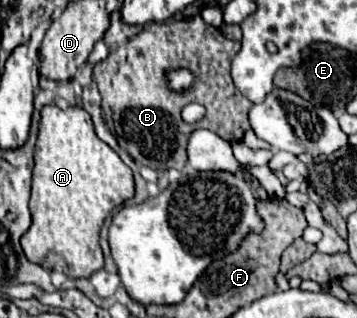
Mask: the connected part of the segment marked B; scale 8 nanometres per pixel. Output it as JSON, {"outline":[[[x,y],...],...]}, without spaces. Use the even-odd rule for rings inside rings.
{"outline":[[[200,16],[178,22],[150,24],[124,46],[112,50],[108,58],[94,66],[94,82],[102,96],[102,106],[112,110],[114,132],[118,144],[138,162],[158,172],[176,168],[182,170],[186,164],[186,142],[192,130],[206,128],[216,132],[220,138],[234,142],[242,140],[250,128],[248,112],[252,102],[236,90],[230,64],[240,42],[226,38],[218,28],[204,24]],[[172,66],[188,66],[198,74],[198,92],[176,94],[168,90],[164,82],[164,70]],[[188,102],[206,106],[206,118],[196,124],[184,124],[180,110]],[[174,122],[174,128],[172,128]]]}

